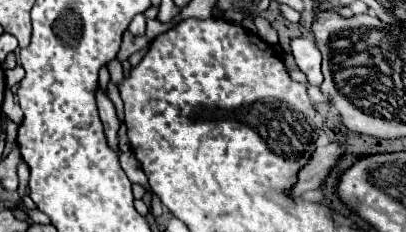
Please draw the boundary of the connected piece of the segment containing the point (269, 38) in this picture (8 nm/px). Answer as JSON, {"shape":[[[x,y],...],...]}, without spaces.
{"shape":[[[255,17],[255,27],[257,27],[257,33],[259,37],[263,37],[267,43],[275,45],[277,43],[277,31],[271,27],[271,23],[263,17]]]}

